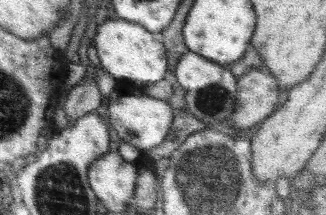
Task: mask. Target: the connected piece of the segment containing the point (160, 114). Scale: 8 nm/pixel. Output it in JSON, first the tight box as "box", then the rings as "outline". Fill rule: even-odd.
{"box":[107,78,176,151],"outline":[[[125,78],[117,79],[107,107],[109,123],[113,124],[113,129],[117,131],[121,141],[129,143],[141,151],[156,147],[167,137],[176,113],[166,100],[143,93],[146,86]]]}

